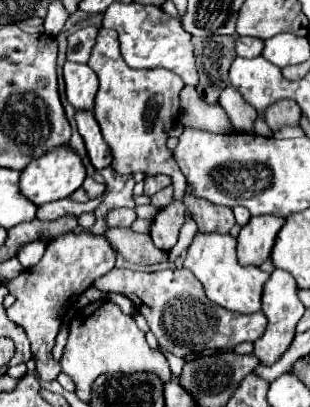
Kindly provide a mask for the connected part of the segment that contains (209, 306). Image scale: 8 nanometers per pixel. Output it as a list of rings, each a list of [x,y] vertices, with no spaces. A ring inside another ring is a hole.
[[[111,269],[107,275],[97,279],[93,285],[97,289],[101,289],[101,291],[121,293],[121,295],[129,297],[131,301],[135,301],[137,311],[147,319],[153,335],[157,337],[157,341],[161,345],[161,349],[171,351],[177,357],[185,357],[191,351],[203,351],[205,347],[207,349],[233,349],[235,345],[239,345],[243,341],[253,343],[255,339],[259,339],[263,335],[265,325],[267,325],[267,319],[265,319],[265,315],[261,311],[251,313],[251,315],[243,315],[243,313],[227,311],[221,305],[207,299],[207,295],[203,291],[203,285],[187,269],[167,269],[167,271],[155,271],[155,273],[139,273],[139,271],[129,271],[129,269]]]

